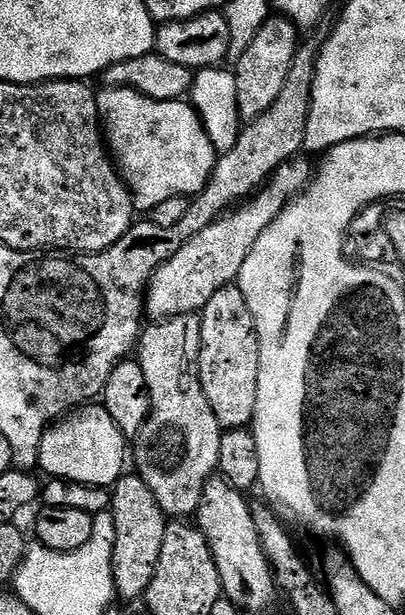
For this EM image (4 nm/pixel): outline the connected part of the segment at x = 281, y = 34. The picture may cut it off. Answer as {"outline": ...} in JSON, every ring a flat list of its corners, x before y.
{"outline":[[269,17,258,29,258,35,254,37,246,53,242,54,242,59,234,66,238,85,238,113,241,120,251,121,262,117,262,113,266,113,266,109,274,105,294,61,294,53,298,46,296,35,298,36,298,29,289,19]]}

